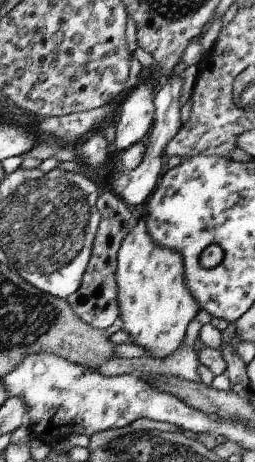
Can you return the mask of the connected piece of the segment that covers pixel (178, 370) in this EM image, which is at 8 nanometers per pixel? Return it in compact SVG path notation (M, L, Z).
M195 318L188 324L186 334L181 346L170 356L163 359L153 359L149 356L118 358L111 357L98 369L102 375L115 376L124 373L151 373L152 375L162 375L163 377L176 377L190 382L201 382L197 368L199 358L193 349L195 340L198 339L202 324Z

